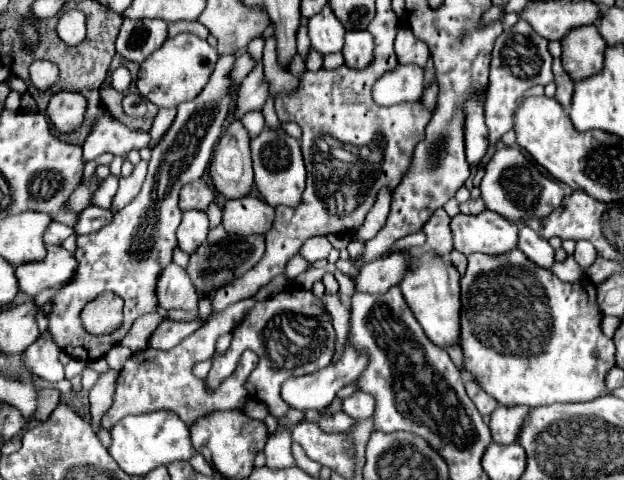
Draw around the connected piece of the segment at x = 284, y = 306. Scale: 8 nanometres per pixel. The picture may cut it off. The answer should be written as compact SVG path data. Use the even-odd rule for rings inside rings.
M290 288L270 296L264 302L256 302L230 334L232 344L226 354L212 358L212 370L208 374L206 388L218 388L236 370L240 354L248 348L260 358L258 368L248 376L248 394L252 400L264 402L272 416L284 416L288 410L288 406L280 400L280 384L292 376L304 376L326 368L332 360L336 344L336 334L328 310L310 290L304 288Z

